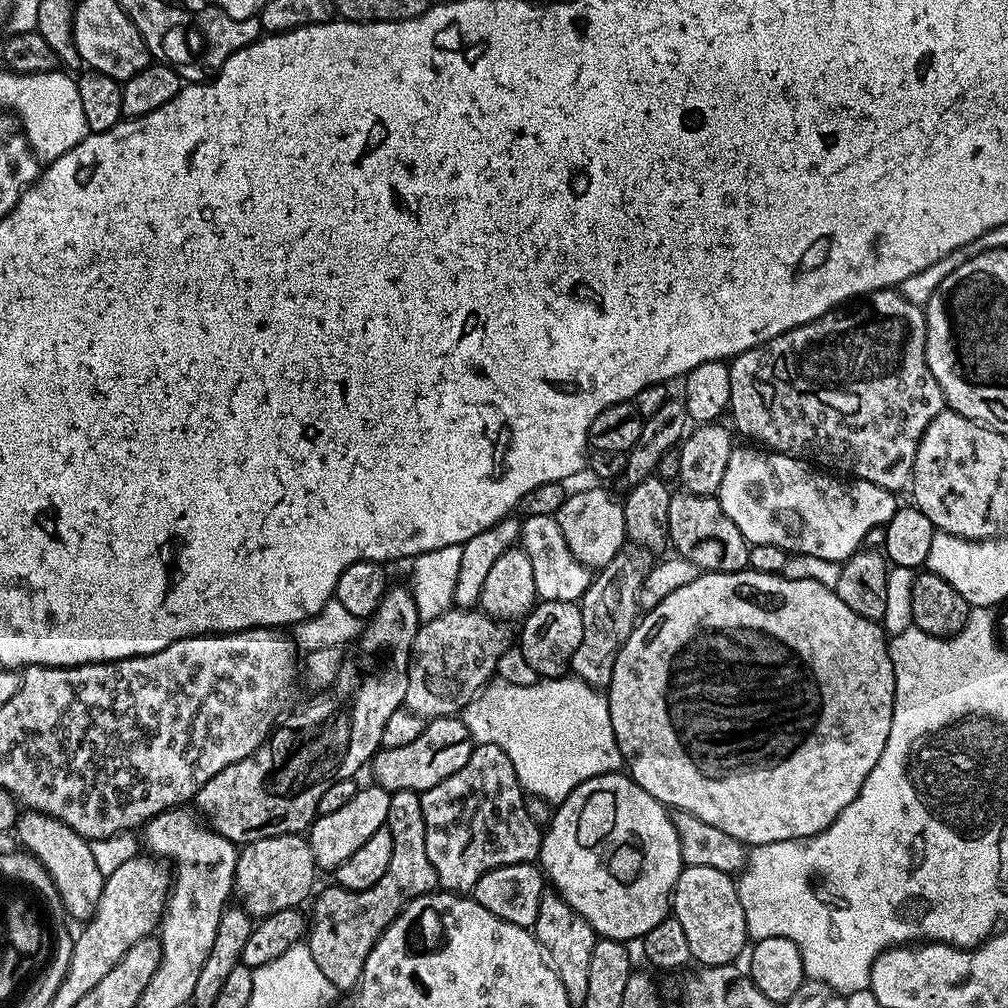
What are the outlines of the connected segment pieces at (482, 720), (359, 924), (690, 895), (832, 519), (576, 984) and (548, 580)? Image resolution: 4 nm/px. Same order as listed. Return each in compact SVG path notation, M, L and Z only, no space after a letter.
M565 674L555 678L540 678L537 679L534 686L513 686L511 682L506 682L499 678L493 679L467 704L463 710L462 719L466 730L469 731L476 744L493 744L498 746L498 750L502 750L502 754L506 754L506 758L510 758L520 787L524 789L529 797L537 796L540 800L549 800L552 806L559 806L582 782L607 772L619 772L625 767L624 755L618 750L618 742L614 738L614 726L610 726L610 710L608 709L607 695L599 688L592 688L585 680L580 679L575 674Z
M410 790L393 792L386 826L394 838L394 854L390 854L386 874L382 874L382 878L365 892L347 892L339 886L321 887L320 897L318 892L311 901L312 916L310 912L306 943L322 974L326 974L338 990L352 990L359 985L362 966L366 966L366 957L370 950L374 950L374 942L378 942L386 926L394 922L408 901L438 888L434 866L430 866L430 858L426 855L426 822L422 818L420 793Z
M685 866L672 891L671 915L682 926L697 965L713 968L739 961L740 951L749 943L746 914L738 902L735 879L714 866Z
M763 446L748 447L752 448L733 447L730 462L726 462L726 474L722 474L718 499L722 510L726 510L726 518L730 518L734 526L738 526L749 545L769 544L785 548L790 554L797 556L813 556L843 562L861 551L863 544L860 543L875 528L876 531L883 529L884 525L890 522L890 518L894 518L898 501L897 493L891 488L874 486L874 482L829 474L799 456L787 456Z
M554 890L545 891L542 902L538 906L538 918L534 925L536 941L544 949L545 956L548 957L548 963L558 974L562 986L566 986L568 1001L574 1006L583 1005L586 998L586 985L590 983L590 954L594 954L594 946L597 942L597 934Z
M525 516L520 525L519 547L530 554L530 566L534 569L534 586L540 600L558 602L580 601L586 594L594 575L593 569L586 567L566 546L566 538L558 526L555 516Z

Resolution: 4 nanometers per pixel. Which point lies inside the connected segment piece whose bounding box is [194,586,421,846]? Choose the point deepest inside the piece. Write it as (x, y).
(275, 791)

